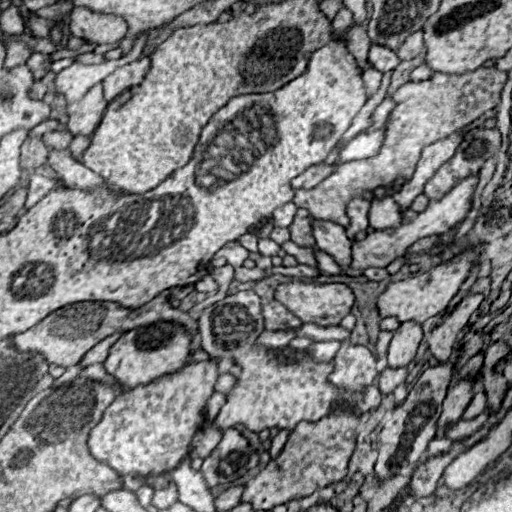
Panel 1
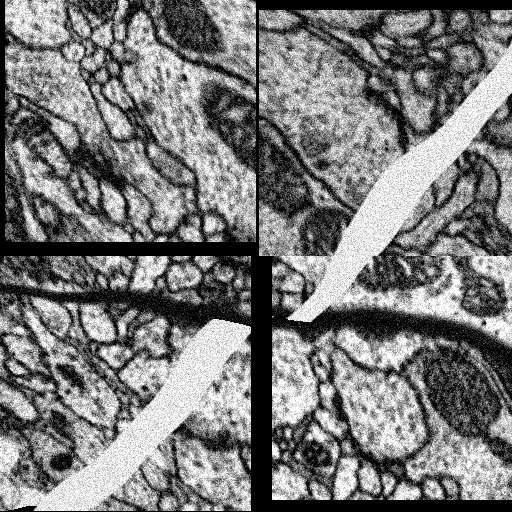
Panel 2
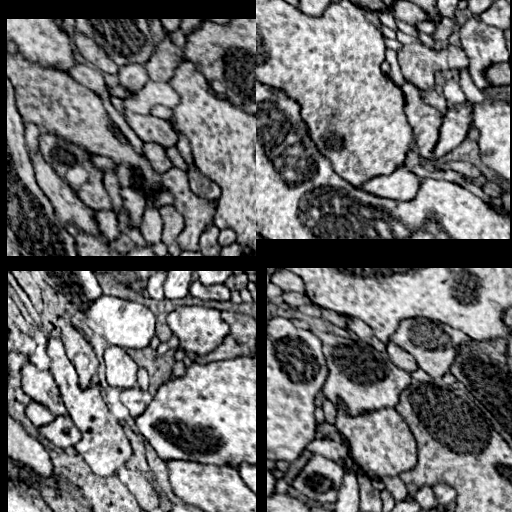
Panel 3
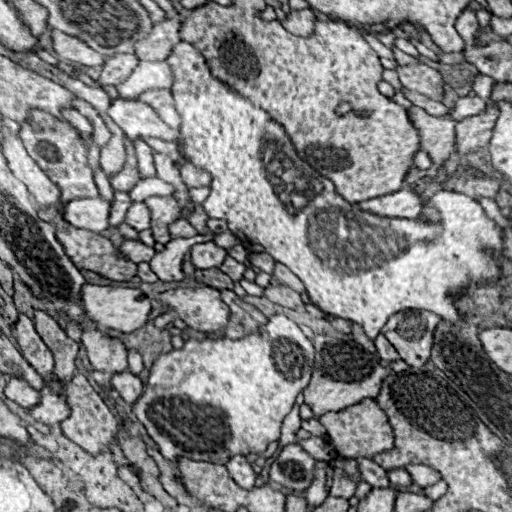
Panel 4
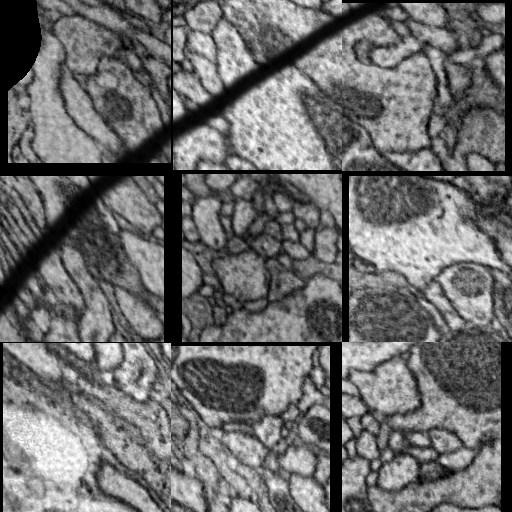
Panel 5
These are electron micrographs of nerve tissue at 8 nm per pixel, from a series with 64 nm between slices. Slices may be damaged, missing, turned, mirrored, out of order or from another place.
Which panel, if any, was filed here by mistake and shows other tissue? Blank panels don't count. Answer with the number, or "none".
none

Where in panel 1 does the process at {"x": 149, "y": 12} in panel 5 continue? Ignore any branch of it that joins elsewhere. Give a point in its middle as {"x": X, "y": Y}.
{"x": 411, "y": 47}

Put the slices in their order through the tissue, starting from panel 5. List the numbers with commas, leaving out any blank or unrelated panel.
5, 4, 3, 2, 1

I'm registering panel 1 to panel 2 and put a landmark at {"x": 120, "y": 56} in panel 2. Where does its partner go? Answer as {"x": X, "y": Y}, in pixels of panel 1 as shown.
{"x": 358, "y": 86}

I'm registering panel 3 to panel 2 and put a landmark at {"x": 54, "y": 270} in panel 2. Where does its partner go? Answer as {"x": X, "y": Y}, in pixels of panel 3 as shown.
{"x": 95, "y": 283}

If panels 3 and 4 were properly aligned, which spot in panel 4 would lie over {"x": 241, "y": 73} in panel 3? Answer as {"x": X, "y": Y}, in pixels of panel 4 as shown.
{"x": 236, "y": 50}

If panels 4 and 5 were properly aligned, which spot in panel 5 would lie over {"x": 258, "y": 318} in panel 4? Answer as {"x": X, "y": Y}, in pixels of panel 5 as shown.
{"x": 295, "y": 277}

